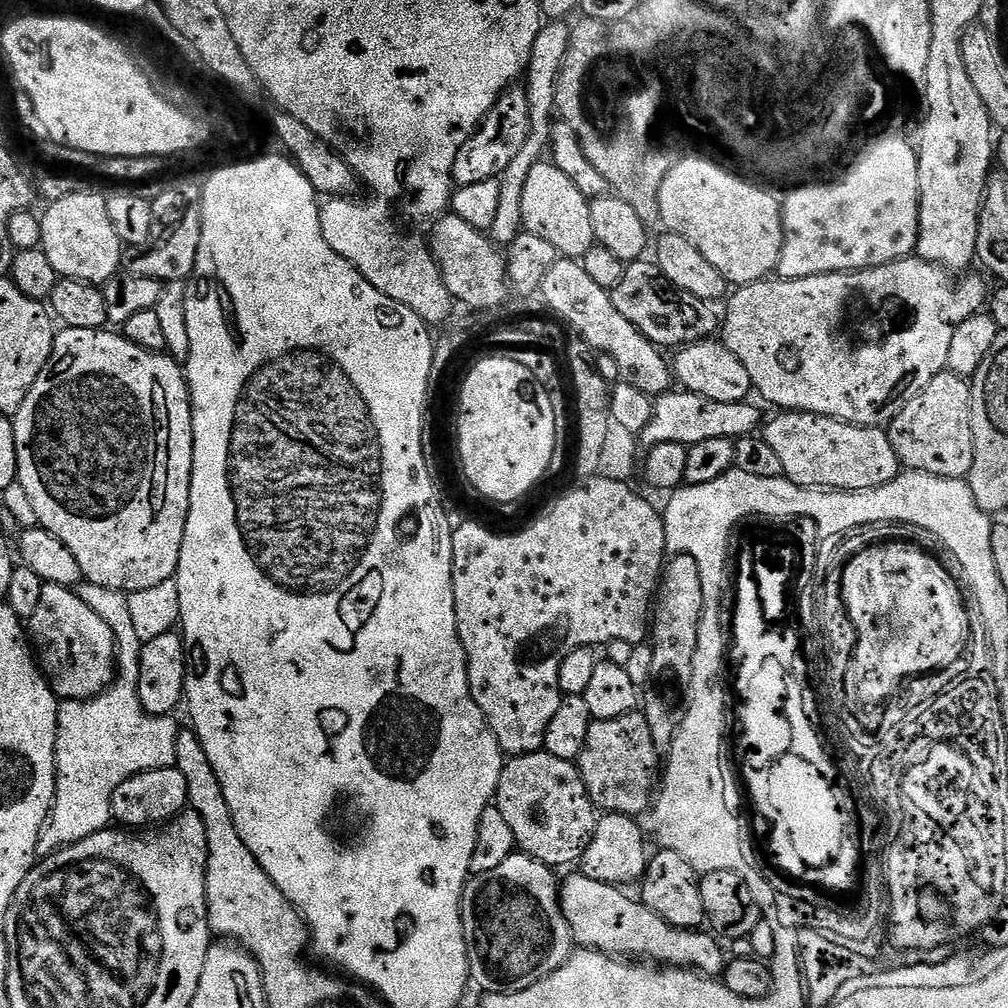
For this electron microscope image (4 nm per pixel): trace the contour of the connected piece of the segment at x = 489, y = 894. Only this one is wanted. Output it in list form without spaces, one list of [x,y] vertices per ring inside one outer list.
[[[517,850],[513,852],[510,858],[506,858],[506,862],[502,862],[502,866],[497,866],[494,870],[486,870],[486,874],[472,876],[468,883],[464,885],[464,893],[460,899],[460,913],[462,914],[462,930],[466,938],[466,950],[468,951],[468,975],[471,983],[475,987],[477,984],[481,988],[481,993],[526,990],[530,986],[534,986],[542,978],[554,974],[554,970],[558,970],[563,966],[568,960],[568,957],[572,955],[574,951],[572,927],[566,922],[566,918],[560,909],[558,876],[555,876],[552,872],[555,871],[549,865],[543,864],[541,860],[536,860],[532,856],[528,856],[526,853]]]

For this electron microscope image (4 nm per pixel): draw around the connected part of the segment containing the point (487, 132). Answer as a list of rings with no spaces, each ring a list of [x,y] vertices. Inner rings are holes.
[[[513,86],[501,94],[496,105],[484,115],[484,120],[473,136],[470,137],[467,147],[472,148],[472,156],[467,151],[460,152],[454,164],[453,177],[459,186],[474,186],[474,182],[495,180],[504,175],[506,166],[518,158],[522,146],[526,146],[526,138],[530,134],[528,121],[528,94],[523,87]]]

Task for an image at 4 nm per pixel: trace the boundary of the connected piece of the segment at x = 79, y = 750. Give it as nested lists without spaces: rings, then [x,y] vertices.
[[[84,580],[75,585],[76,595],[94,610],[112,628],[116,639],[116,679],[100,696],[89,700],[65,700],[60,704],[56,715],[56,799],[52,801],[52,810],[47,824],[40,831],[40,841],[36,847],[37,857],[51,856],[70,844],[82,842],[95,832],[102,832],[113,823],[112,795],[122,782],[151,768],[175,768],[176,743],[181,725],[175,724],[172,716],[155,716],[142,706],[138,696],[138,674],[140,673],[140,645],[137,631],[134,630],[130,615],[130,602],[127,592],[110,590],[110,586],[94,586],[94,582]]]

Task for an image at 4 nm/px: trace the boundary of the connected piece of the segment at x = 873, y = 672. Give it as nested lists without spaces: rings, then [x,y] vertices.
[[[902,542],[902,600],[898,602],[900,616],[910,630],[898,634],[896,644],[876,660],[876,652],[866,652],[866,636],[856,637],[854,672],[868,676],[868,684],[882,695],[890,697],[898,686],[933,673],[962,658],[972,643],[971,620],[967,616],[965,593],[960,593],[956,580],[923,547]]]

